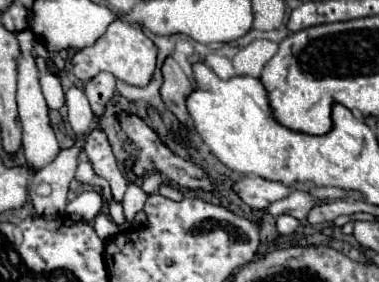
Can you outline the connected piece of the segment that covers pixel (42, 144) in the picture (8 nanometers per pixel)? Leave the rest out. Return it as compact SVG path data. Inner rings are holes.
M21 31L17 33L19 39L19 65L17 65L17 105L19 105L19 119L21 119L21 127L23 127L23 153L27 159L27 165L31 171L39 171L43 169L47 163L51 163L57 155L59 155L59 143L55 137L55 131L51 127L51 119L49 119L49 109L45 103L45 97L41 93L41 85L39 85L39 71L35 65L35 41L33 41L33 33L31 31Z

